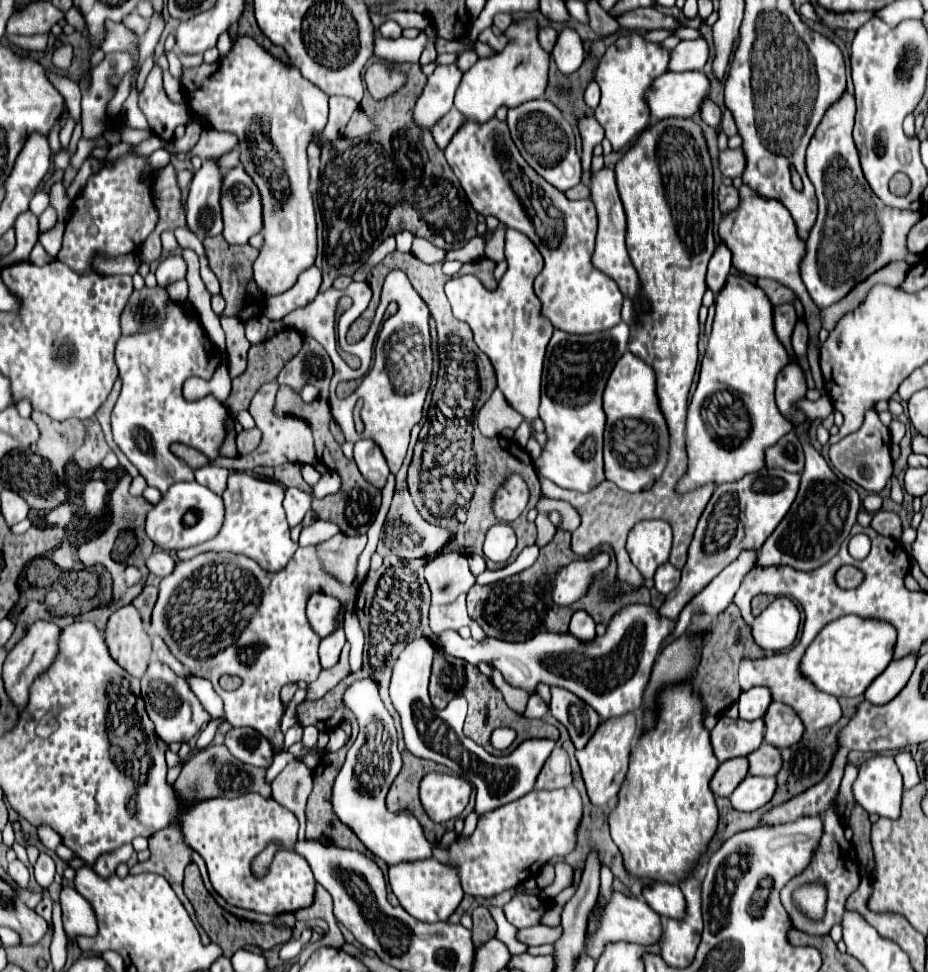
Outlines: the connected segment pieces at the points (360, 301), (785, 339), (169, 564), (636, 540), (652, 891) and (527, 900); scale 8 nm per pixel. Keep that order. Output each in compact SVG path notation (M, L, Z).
M367 281L353 282L346 289L343 289L343 294L347 294L353 299L353 311L355 311L355 317L359 317L359 315L363 313L363 309L369 305L372 291L367 283Z
M783 303L783 305L773 307L773 327L775 327L775 333L781 339L781 343L785 345L789 359L797 363L797 356L791 344L791 333L793 333L795 321L797 321L797 313L795 313L791 303Z
M157 551L147 559L147 569L151 575L157 577L165 577L171 573L171 569L175 567L175 559L167 553L167 551Z
M663 519L635 523L627 537L627 551L639 573L645 579L651 579L655 569L669 559L671 525Z
M651 883L643 891L643 899L647 899L647 905L659 913L661 917L683 917L683 893L677 885L671 883Z
M515 895L505 907L505 917L517 929L539 925L539 917L545 913L547 901L537 895Z

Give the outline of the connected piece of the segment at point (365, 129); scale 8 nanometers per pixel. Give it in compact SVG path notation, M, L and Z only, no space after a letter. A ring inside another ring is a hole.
M361 107L355 109L355 113L351 115L351 121L345 129L345 139L355 139L355 137L363 137L363 135L369 135L377 129L377 125L365 115L365 111Z

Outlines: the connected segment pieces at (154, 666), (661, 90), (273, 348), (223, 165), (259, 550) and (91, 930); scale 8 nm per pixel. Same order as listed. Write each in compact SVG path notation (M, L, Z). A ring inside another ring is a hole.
M151 661L147 673L141 677L141 697L145 701L145 711L149 719L155 723L155 733L167 745L185 743L195 737L205 723L211 721L211 715L199 705L199 699L187 689L187 681L175 675L165 663Z
M701 71L663 73L645 91L651 123L669 117L691 117L699 113L699 101L709 93L709 79Z
M285 329L283 333L277 333L273 339L265 341L265 343L261 343L261 345L253 345L253 347L249 349L245 373L241 373L239 377L233 379L233 391L231 391L229 399L225 401L227 409L229 409L233 415L237 415L239 411L247 409L249 403L251 403L251 397L255 395L255 391L257 391L263 383L273 381L273 379L279 375L279 371L285 367L285 363L287 363L291 357L295 357L295 353L299 353L301 343L303 343L303 339L301 339L301 335L299 335L295 329Z
M233 150L218 158L218 166L221 170L231 169L239 164L239 153Z
M233 471L229 475L227 489L223 493L223 501L225 501L225 521L223 521L221 531L213 539L201 543L197 547L177 551L177 557L181 561L185 561L185 559L191 559L205 551L231 551L231 553L243 553L243 555L251 557L267 571L283 569L283 565L287 565L287 561L299 547L289 537L289 525L287 525L285 511L281 505L283 487L275 481L257 479L247 473Z
M73 887L61 889L59 903L63 911L63 927L69 939L75 939L77 935L91 937L97 933L97 921L95 913L91 913L91 905Z

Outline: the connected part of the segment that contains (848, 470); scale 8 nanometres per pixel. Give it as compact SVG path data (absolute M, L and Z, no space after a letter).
M865 411L863 425L859 427L859 431L847 435L829 449L829 461L843 477L851 479L853 483L857 483L867 491L879 493L893 475L893 461L889 455L889 447L891 447L889 429L879 421L875 411Z

